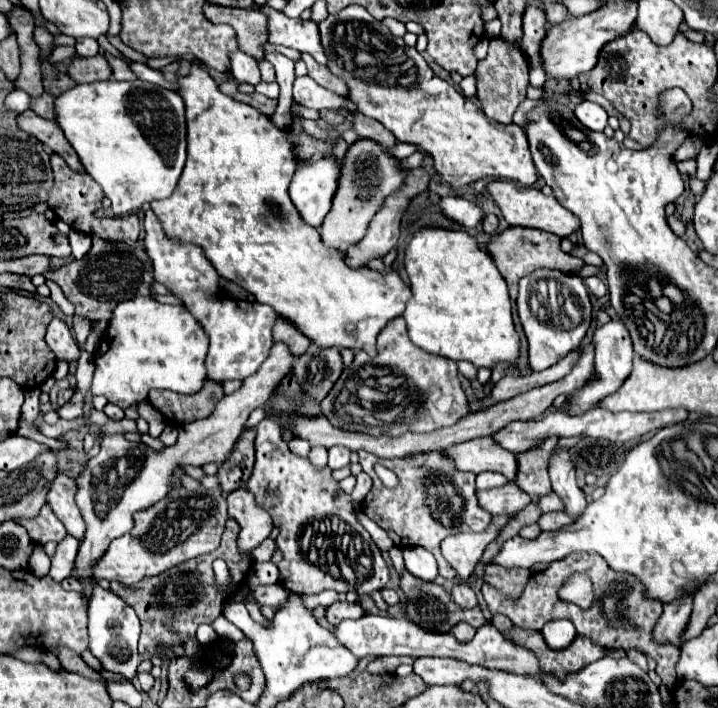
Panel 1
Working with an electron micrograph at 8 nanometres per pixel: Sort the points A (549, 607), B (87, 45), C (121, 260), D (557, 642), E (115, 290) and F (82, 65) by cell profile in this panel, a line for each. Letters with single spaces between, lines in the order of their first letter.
A
B
C E
D
F

